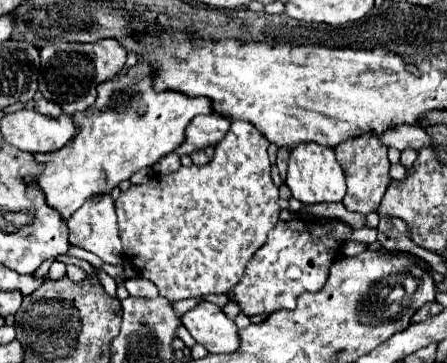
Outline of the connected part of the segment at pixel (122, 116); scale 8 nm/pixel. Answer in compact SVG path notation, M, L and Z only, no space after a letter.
M138 61L126 73L104 81L94 105L72 117L76 134L68 145L52 153L34 155L46 163L46 169L34 179L28 177L28 181L36 181L44 189L48 205L58 209L64 219L80 209L88 197L110 193L120 181L176 151L186 139L186 127L198 113L214 113L210 99L188 97L180 91L158 93L152 87L152 65Z

